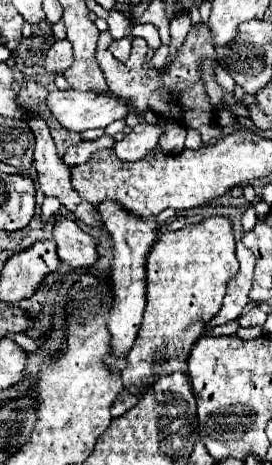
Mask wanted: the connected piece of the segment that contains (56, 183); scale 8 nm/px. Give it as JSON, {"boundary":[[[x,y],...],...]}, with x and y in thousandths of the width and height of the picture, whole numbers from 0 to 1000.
{"boundary":[[[114,247],[107,260],[99,260],[99,269],[114,273],[114,282],[121,282],[121,290],[129,290],[129,303],[136,303],[136,308],[129,308],[129,355],[136,355],[136,389],[143,389],[143,398],[151,398],[158,415],[165,415],[173,424],[210,424],[217,437],[224,437],[246,454],[261,454],[290,475],[305,475],[313,484],[327,484],[327,488],[342,488],[342,492],[357,492],[357,497],[379,497],[379,475],[357,471],[357,449],[349,449],[342,441],[313,437],[305,428],[290,428],[283,411],[268,411],[261,385],[254,385],[254,359],[246,359],[246,355],[224,346],[224,338],[210,333],[202,308],[195,308],[195,299],[188,299],[188,286],[180,286],[173,265],[165,265],[143,247]]]}

